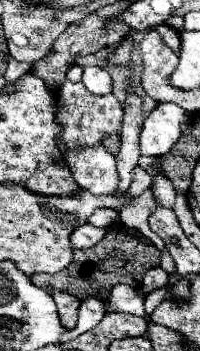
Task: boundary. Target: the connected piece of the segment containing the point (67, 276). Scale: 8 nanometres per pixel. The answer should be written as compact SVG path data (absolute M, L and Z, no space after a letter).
M112 223L108 227L108 233L96 247L74 249L74 259L72 259L70 267L66 267L66 271L60 271L58 275L38 273L38 275L32 275L30 279L36 287L42 287L44 291L62 289L62 291L68 291L68 293L74 293L80 297L94 295L100 301L106 301L106 297L114 285L126 283L132 287L140 287L144 273L152 267L160 267L162 253L158 253L158 249L154 253L144 253L144 241L146 241L146 237L140 231L128 229L122 223Z

